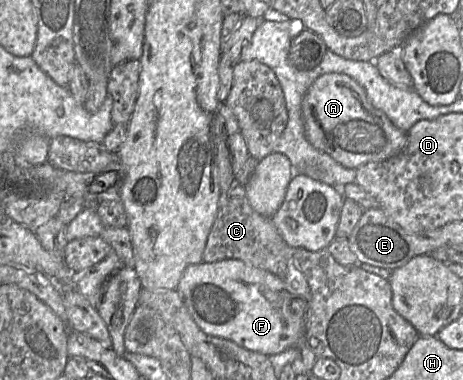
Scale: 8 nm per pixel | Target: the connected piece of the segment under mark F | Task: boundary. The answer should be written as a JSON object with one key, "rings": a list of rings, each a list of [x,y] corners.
{"rings":[[[226,259],[189,265],[183,272],[177,291],[204,333],[231,340],[247,350],[267,356],[275,355],[295,346],[304,336],[305,320],[302,323],[301,315],[296,316],[291,310],[290,304],[294,296],[286,289],[284,280],[242,260]]]}

